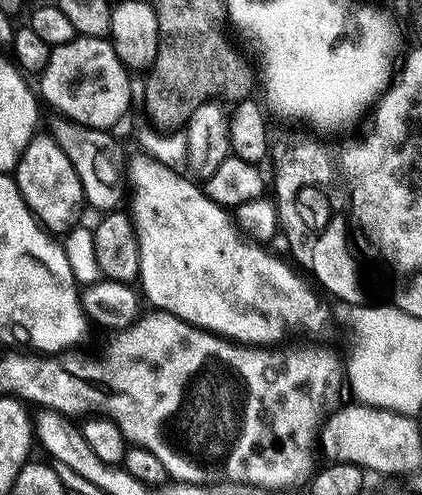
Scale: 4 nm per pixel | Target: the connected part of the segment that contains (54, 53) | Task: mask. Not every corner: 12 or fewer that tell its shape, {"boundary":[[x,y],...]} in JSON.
{"boundary":[[109,39],[50,49],[40,96],[86,128],[113,129],[134,86]]}

